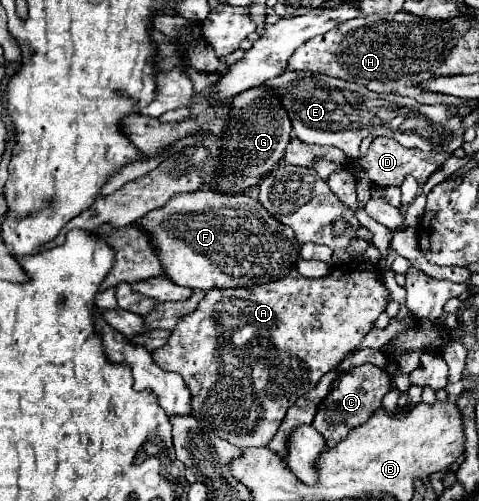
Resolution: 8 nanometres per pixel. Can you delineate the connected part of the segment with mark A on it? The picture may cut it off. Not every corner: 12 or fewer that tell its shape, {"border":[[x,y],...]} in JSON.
{"border":[[376,265],[210,289],[152,353],[266,447],[384,313]]}

